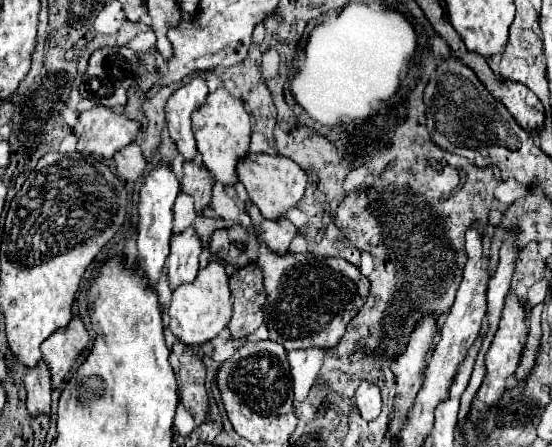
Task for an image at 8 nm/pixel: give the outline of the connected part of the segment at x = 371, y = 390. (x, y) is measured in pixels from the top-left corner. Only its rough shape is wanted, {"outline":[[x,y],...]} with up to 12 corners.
{"outline":[[363,380],[355,392],[355,406],[365,420],[381,412],[381,392]]}

